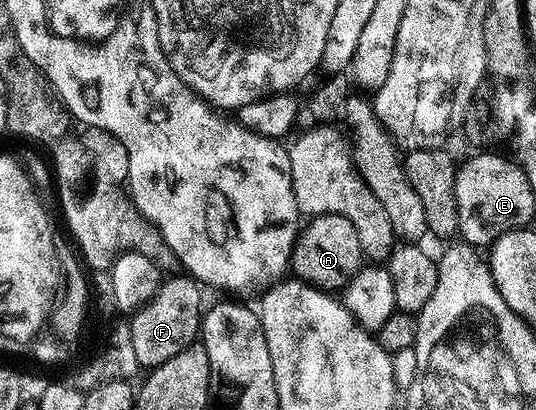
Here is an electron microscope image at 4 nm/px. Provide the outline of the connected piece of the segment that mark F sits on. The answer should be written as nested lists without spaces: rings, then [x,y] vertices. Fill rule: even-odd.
[[[191,276],[183,277],[165,277],[156,289],[154,297],[131,315],[134,354],[141,367],[151,368],[166,364],[170,356],[178,356],[178,352],[182,352],[197,341],[202,321],[202,286]]]

